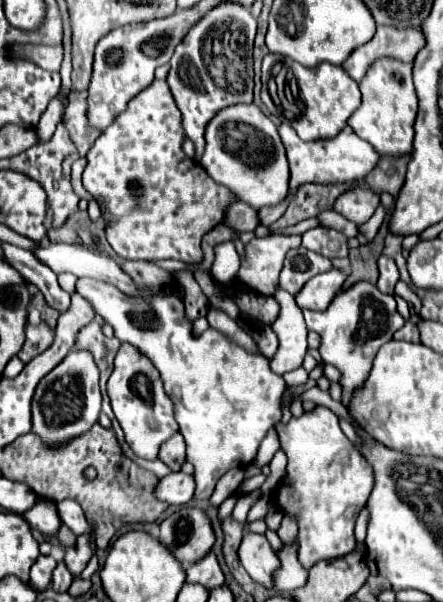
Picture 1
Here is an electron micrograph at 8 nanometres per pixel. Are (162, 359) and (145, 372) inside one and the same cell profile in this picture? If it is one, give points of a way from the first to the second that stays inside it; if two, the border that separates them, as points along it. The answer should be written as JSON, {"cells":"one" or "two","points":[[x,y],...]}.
{"cells":"two","points":[[133,347],[138,349],[139,353],[145,354],[145,357],[148,357],[153,362],[155,369],[160,373],[165,392]]}

